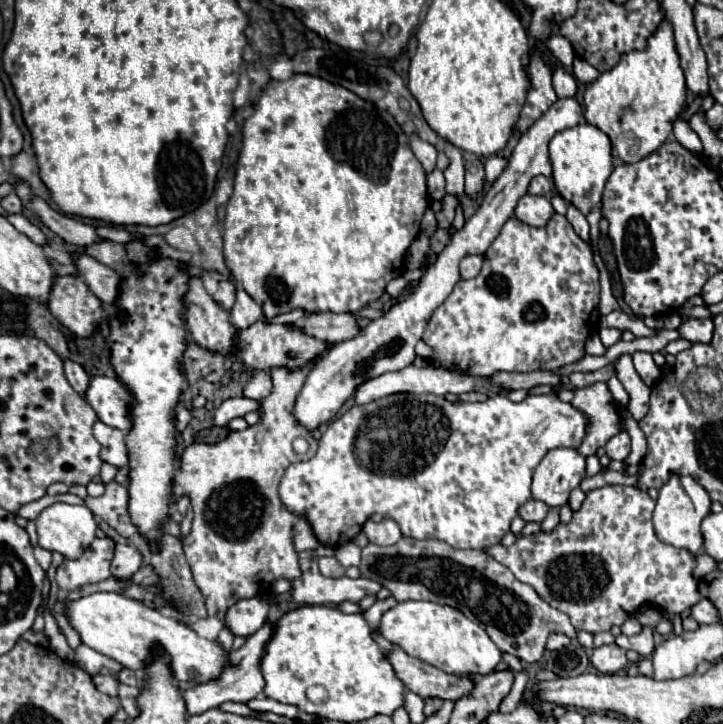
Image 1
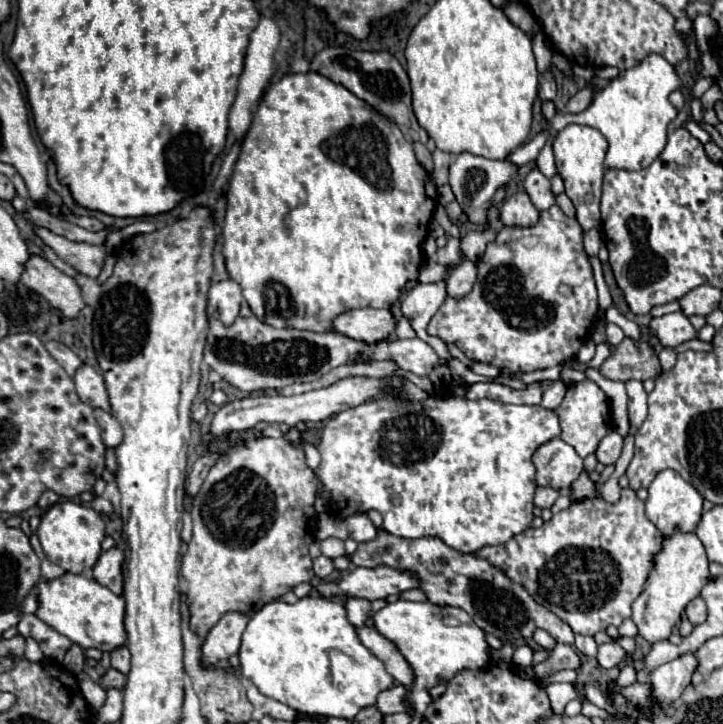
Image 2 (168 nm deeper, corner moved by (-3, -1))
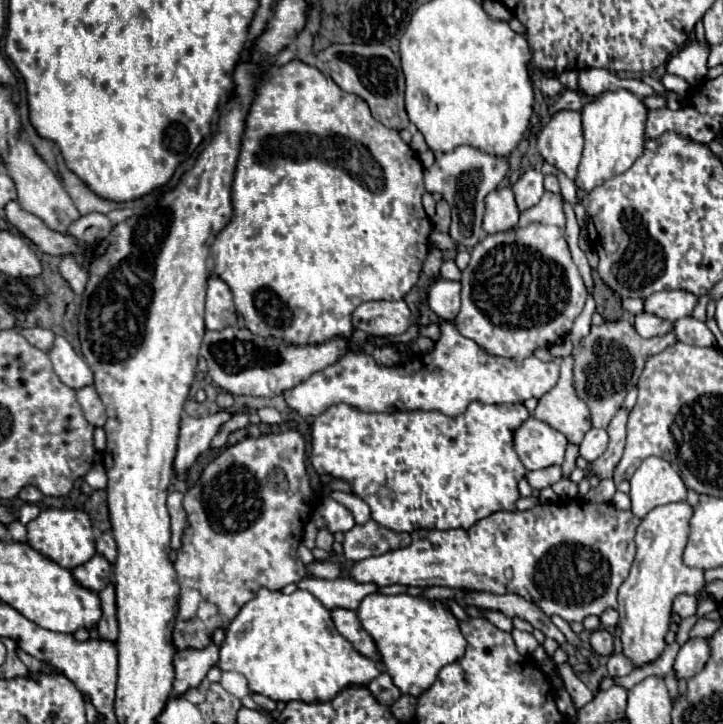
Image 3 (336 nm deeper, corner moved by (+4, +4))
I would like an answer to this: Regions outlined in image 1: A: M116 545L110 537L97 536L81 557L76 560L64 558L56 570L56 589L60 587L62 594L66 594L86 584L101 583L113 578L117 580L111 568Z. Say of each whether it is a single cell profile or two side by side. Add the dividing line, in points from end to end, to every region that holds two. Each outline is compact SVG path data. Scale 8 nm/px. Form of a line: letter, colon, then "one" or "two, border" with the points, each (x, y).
A: one

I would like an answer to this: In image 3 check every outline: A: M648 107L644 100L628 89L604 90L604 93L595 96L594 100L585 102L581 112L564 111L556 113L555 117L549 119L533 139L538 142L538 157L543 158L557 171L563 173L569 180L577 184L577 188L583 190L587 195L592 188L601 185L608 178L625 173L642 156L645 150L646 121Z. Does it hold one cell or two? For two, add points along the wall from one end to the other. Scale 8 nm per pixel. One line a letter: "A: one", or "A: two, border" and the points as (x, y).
A: two, border (581, 112), (580, 120), (583, 128), (584, 143), (575, 181)

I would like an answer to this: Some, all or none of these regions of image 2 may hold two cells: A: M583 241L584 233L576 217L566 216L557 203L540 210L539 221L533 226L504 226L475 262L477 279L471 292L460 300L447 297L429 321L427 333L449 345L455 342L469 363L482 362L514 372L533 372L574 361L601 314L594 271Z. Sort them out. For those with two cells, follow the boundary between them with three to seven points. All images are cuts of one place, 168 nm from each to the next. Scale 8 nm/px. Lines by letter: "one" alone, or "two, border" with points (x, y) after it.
A: one

